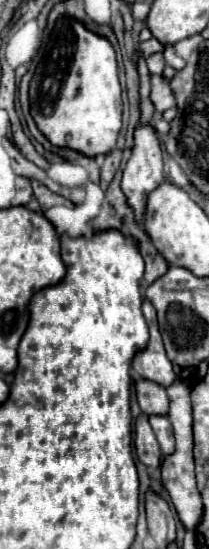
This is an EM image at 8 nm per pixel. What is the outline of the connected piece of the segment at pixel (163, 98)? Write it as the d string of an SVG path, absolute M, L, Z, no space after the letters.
M150 75L152 79L152 103L156 107L156 111L166 111L170 107L174 107L174 95L170 91L170 85L166 79L162 79L160 75Z

